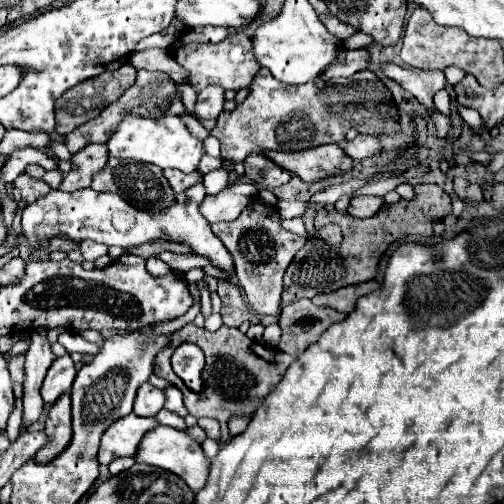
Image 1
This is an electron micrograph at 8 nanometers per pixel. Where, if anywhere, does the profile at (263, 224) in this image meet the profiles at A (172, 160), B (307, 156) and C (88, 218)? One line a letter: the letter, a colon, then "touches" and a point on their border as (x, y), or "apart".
A: apart
B: apart
C: touches (225, 247)

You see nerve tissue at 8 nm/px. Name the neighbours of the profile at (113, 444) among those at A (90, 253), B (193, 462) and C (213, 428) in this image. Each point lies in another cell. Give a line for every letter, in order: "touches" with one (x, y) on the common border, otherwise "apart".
A: apart
B: touches (143, 436)
C: apart

